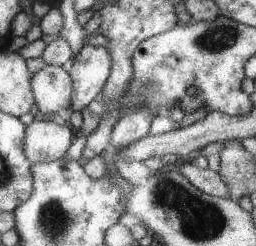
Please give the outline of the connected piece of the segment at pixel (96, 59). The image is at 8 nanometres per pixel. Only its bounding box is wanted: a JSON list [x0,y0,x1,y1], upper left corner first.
[63,45,112,118]

